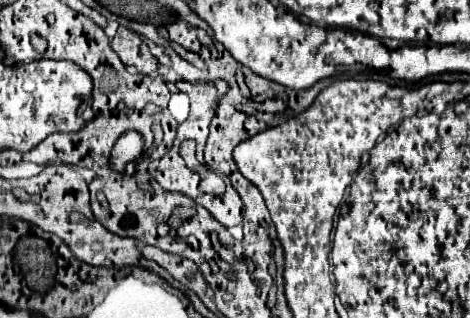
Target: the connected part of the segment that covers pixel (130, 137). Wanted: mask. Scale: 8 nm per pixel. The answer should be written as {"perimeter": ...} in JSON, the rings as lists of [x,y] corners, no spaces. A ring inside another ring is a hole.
{"perimeter":[[[129,130],[115,143],[111,150],[111,170],[125,172],[125,166],[129,162],[137,162],[143,154],[143,136],[137,130]]]}

